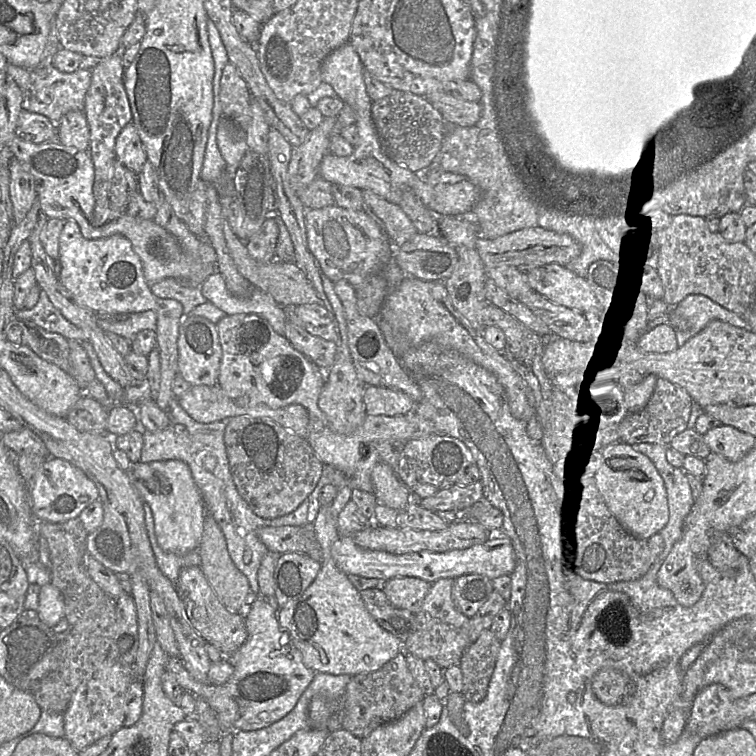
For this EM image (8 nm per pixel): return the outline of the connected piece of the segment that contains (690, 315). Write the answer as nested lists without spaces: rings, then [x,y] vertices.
[[[692,294],[684,298],[675,306],[674,313],[689,322],[688,330],[676,330],[678,347],[683,346],[713,320],[720,320],[735,327],[748,328],[745,317],[725,309],[710,298],[700,294]]]

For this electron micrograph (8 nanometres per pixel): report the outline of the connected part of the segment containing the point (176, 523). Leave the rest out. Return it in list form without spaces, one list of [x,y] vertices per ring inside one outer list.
[[[180,460],[138,462],[128,470],[132,486],[151,508],[156,541],[162,550],[184,555],[198,550],[204,528],[206,505],[189,466]]]

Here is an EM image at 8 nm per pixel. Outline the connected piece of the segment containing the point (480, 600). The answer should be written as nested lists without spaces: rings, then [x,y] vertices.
[[[467,574],[454,579],[451,594],[455,607],[470,619],[493,591],[492,582],[486,576]]]

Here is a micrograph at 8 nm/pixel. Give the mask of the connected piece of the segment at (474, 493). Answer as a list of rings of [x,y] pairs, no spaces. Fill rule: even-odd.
[[[480,481],[473,484],[453,486],[439,490],[435,495],[424,498],[419,503],[424,509],[464,513],[484,498],[483,485]]]

